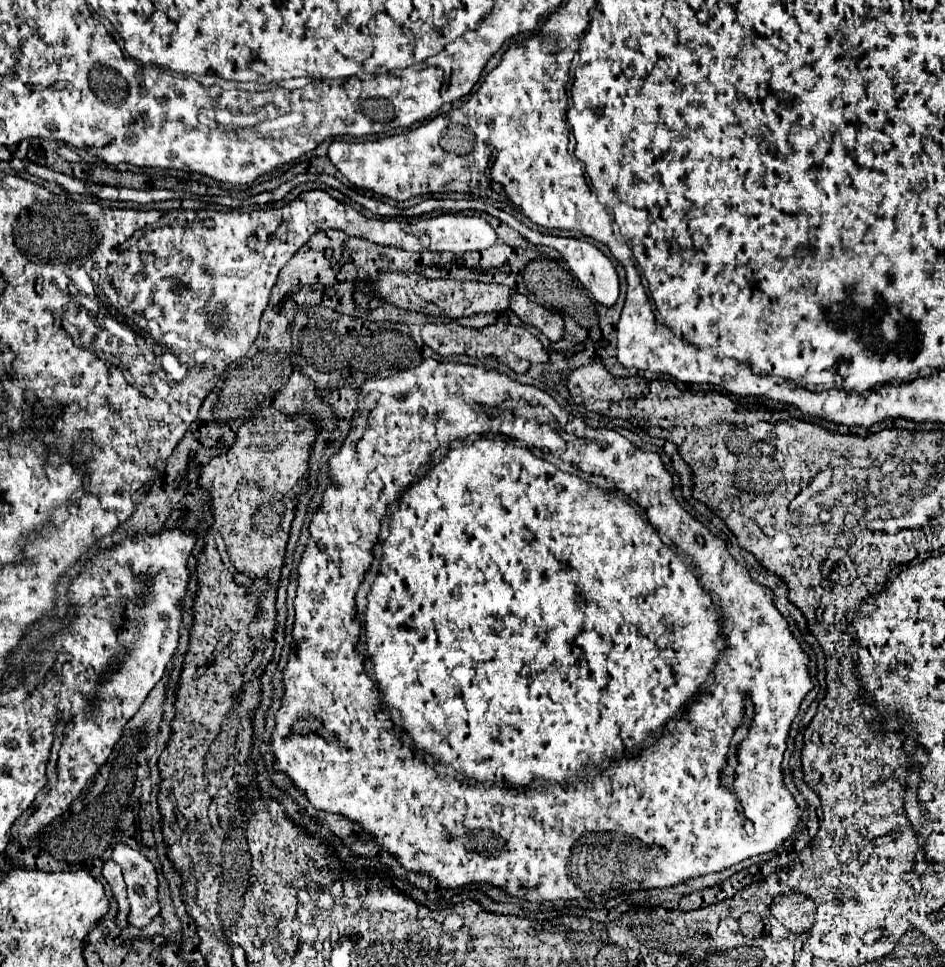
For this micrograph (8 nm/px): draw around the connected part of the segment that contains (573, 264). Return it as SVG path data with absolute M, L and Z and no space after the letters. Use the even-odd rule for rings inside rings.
M492 209L492 215L498 217L500 221L508 223L510 227L514 227L520 235L524 235L526 239L534 245L545 245L546 247L552 247L556 249L564 261L568 263L568 267L572 269L572 273L578 277L578 281L584 285L584 289L588 289L594 299L606 307L612 307L618 299L618 293L620 293L620 283L618 283L618 275L616 275L616 269L612 265L612 261L600 251L596 249L592 243L584 241L584 239L572 239L572 237L552 237L552 235L538 233L537 230L530 229L520 221L516 221L512 215L508 215L506 211L500 211L500 209Z

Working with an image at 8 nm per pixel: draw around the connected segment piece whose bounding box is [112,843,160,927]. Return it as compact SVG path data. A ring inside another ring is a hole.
M124 843L114 847L112 859L122 867L124 881L128 885L128 903L130 915L128 923L134 927L146 927L154 915L158 915L160 905L156 899L158 881L154 865L138 851L130 849Z

